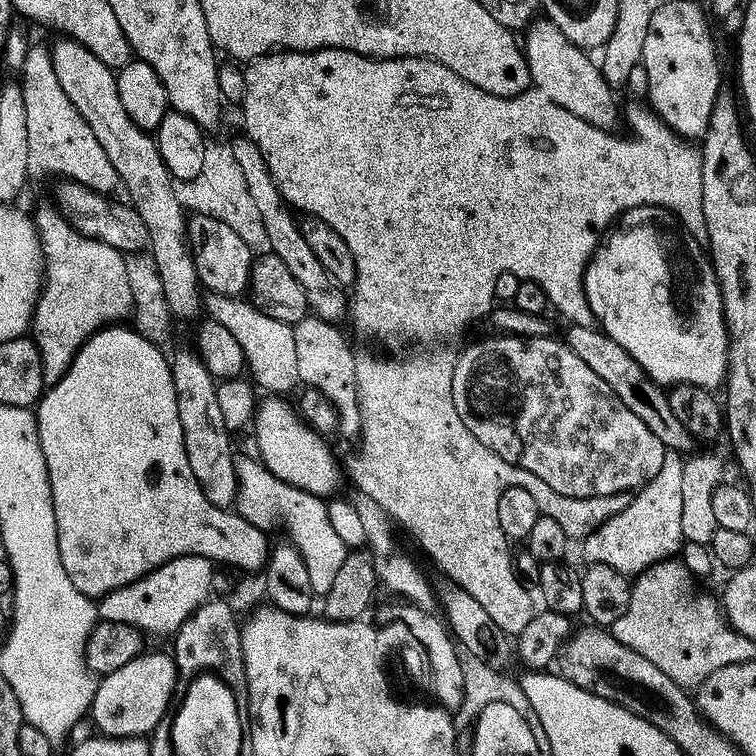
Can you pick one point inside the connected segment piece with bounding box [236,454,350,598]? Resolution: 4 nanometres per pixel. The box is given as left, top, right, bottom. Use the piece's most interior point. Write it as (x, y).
(265, 500)

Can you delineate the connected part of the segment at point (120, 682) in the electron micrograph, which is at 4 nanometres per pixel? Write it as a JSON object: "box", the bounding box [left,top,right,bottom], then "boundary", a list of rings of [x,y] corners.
{"box":[90,656,178,740],"boundary":[[[139,656],[130,666],[114,670],[114,674],[103,677],[96,689],[90,720],[96,723],[101,737],[118,740],[148,738],[165,723],[164,715],[173,707],[172,695],[176,692],[178,669],[175,659],[168,656]]]}

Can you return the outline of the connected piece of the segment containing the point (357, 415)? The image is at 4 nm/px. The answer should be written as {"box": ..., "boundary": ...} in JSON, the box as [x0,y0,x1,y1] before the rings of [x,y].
{"box":[293,314,363,430],"boundary":[[[312,314],[293,325],[297,343],[298,374],[301,383],[311,391],[320,392],[335,405],[340,425],[344,430],[363,429],[360,395],[357,386],[357,355],[353,354],[345,336],[337,325],[330,324]]]}

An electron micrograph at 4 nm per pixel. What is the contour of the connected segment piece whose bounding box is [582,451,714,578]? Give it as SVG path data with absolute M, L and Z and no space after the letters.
M669 451L662 462L662 470L658 470L658 478L654 478L646 487L635 493L632 505L626 510L622 510L622 514L610 518L610 522L606 522L606 526L602 526L593 536L589 536L587 540L583 541L584 556L588 559L589 565L610 566L624 576L636 578L648 568L654 567L655 564L673 559L677 555L676 551L683 546L682 561L687 565L688 571L692 573L693 577L700 578L700 576L711 574L712 568L714 569L714 557L709 546L686 543L682 532L682 484L685 461L685 457L681 453Z

